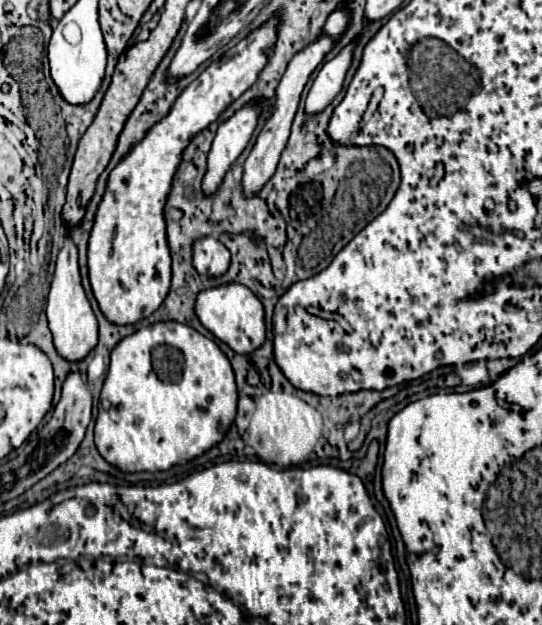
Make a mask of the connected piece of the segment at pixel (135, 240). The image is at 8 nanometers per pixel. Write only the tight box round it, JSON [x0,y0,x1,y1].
[88,17,278,325]

